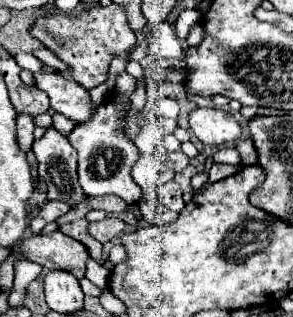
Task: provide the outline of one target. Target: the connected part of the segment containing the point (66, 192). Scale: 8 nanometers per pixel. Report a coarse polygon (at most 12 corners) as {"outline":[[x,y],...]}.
{"outline":[[50,126],[32,150],[48,200],[78,204],[76,150]]}

